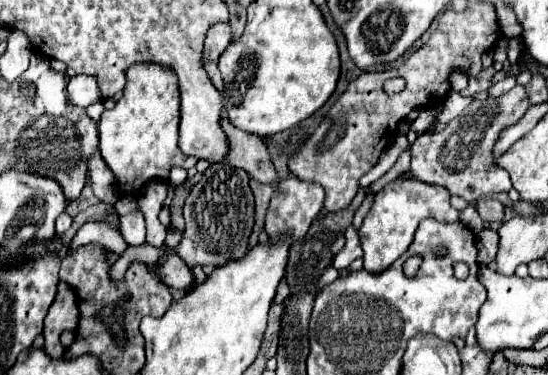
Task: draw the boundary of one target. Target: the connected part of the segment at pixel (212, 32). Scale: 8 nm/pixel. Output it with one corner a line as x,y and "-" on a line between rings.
216,23
208,29
204,39
204,51
202,51
202,67
208,73
210,81
222,91
222,75
218,71
218,57
226,49
226,45
232,41
230,25
228,23

